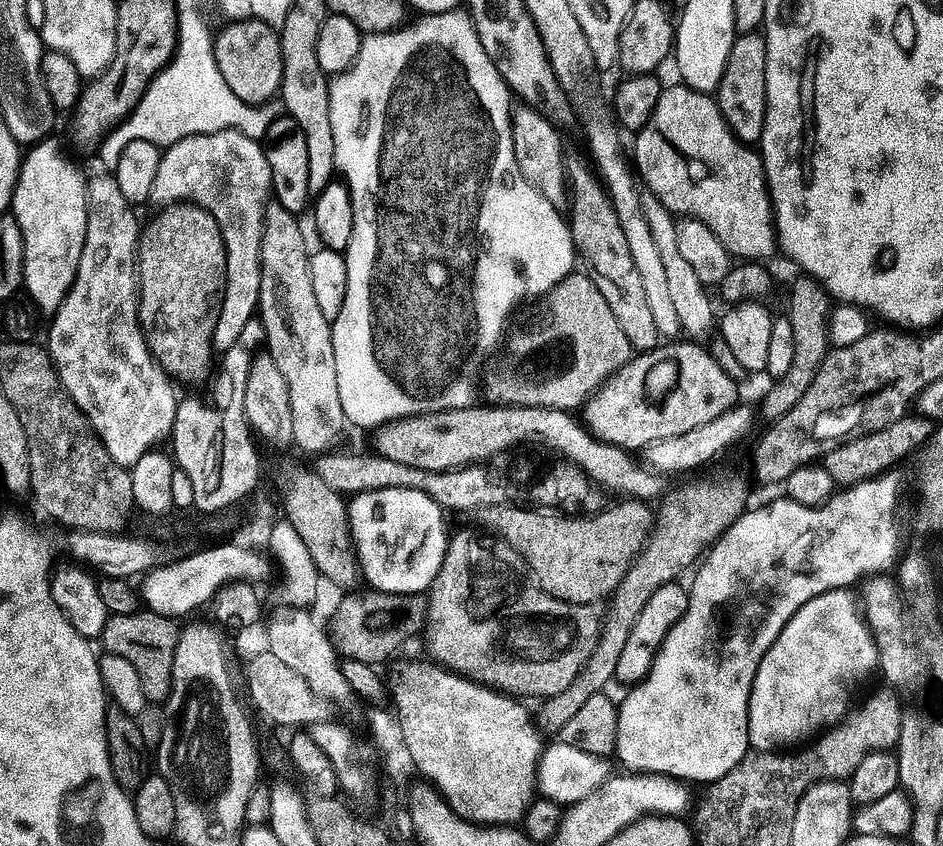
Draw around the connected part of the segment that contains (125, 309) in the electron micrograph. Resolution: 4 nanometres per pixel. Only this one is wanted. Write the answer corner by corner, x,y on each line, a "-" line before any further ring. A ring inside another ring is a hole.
103,174
104,176
92,176
88,181
88,229
86,230
86,246
82,250
82,262
78,266
78,274
70,294
65,298
63,306
51,317
52,329
48,332
46,347
48,355
52,358
52,366
60,376
60,385
76,407
85,415
90,416
96,409
96,380
164,380
169,375
157,364
152,357
152,352
148,349
148,343
144,337
144,331
140,325
140,281
138,279
138,245
142,235
142,220
136,217
137,209
126,202
126,197
122,194
122,189
118,187
115,175

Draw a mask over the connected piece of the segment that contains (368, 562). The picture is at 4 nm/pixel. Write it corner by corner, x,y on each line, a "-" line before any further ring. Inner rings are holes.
394,488
388,489
388,552
359,552
357,553
357,563
360,566
361,575
363,579
367,579
368,586
377,592
381,592
384,595
393,596
406,596
406,595
423,595
427,593
434,581
437,580
438,574
441,572
442,563
445,562
445,556
448,553
448,546
450,543
450,531
448,532
448,526
446,524
446,512
445,510
433,500
432,497
418,492
418,490

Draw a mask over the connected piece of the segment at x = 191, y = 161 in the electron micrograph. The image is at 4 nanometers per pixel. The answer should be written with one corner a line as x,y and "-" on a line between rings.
228,131
188,137
161,155
151,203
160,204
156,206
186,203
205,208
216,219
224,236
228,285
224,288
224,305
214,341
221,353
230,351
240,341
242,330
246,330
260,307
264,219
272,199
272,175
264,144
246,134

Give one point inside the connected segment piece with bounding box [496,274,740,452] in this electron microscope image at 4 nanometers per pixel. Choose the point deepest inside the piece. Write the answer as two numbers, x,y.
632,411

